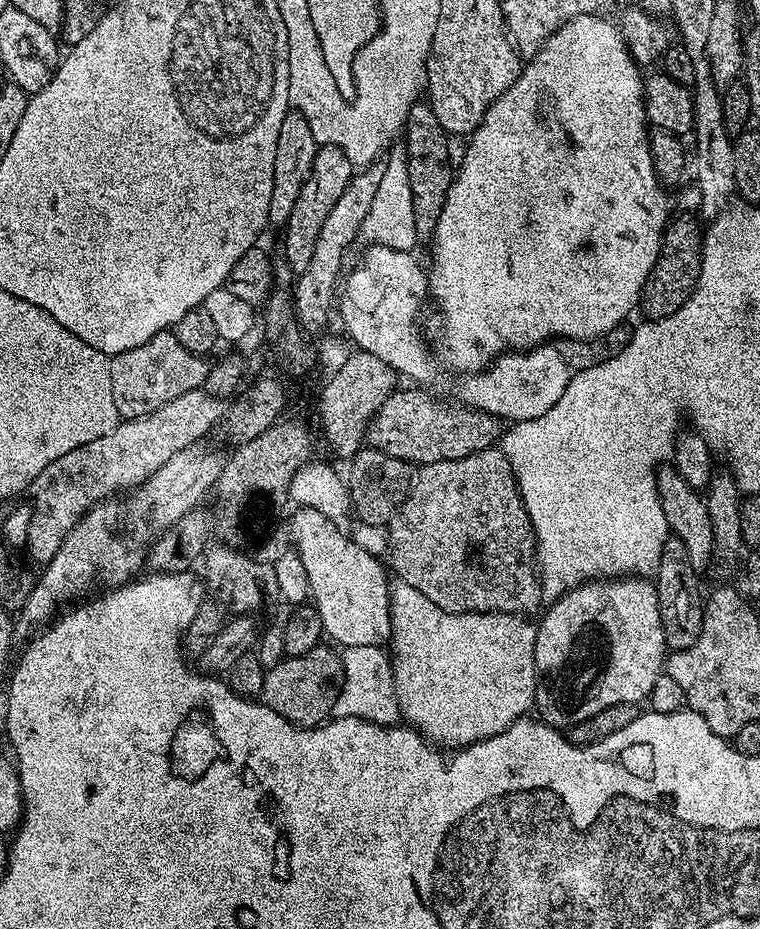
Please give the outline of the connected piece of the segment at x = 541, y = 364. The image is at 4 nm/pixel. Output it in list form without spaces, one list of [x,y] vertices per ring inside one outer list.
[[[547,343],[539,348],[506,352],[496,357],[484,371],[465,375],[456,392],[460,395],[461,405],[488,412],[501,421],[533,420],[546,414],[546,410],[550,410],[550,406],[554,406],[554,402],[566,394],[572,374],[559,347]]]

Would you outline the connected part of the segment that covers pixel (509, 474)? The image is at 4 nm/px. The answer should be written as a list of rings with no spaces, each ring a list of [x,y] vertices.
[[[493,446],[486,450],[478,450],[466,458],[454,458],[442,462],[430,462],[421,464],[415,469],[412,482],[409,486],[408,496],[398,506],[394,518],[386,526],[388,532],[388,548],[392,551],[391,571],[397,572],[399,579],[404,584],[414,586],[434,606],[438,606],[441,612],[511,612],[513,614],[532,614],[540,604],[542,589],[540,577],[536,566],[536,535],[530,522],[530,514],[526,514],[526,506],[520,497],[518,482],[514,478],[514,470],[506,458],[506,454],[499,447]]]

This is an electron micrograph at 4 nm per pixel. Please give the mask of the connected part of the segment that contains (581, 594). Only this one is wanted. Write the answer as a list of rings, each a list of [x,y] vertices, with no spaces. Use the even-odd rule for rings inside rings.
[[[609,578],[606,580],[589,580],[586,584],[579,584],[577,588],[570,588],[562,596],[555,597],[551,601],[548,613],[541,618],[536,628],[536,671],[538,679],[536,682],[535,711],[539,719],[557,730],[573,728],[578,722],[586,718],[594,718],[602,710],[619,704],[635,704],[647,701],[654,682],[662,674],[666,664],[666,649],[664,647],[664,635],[662,634],[662,618],[660,617],[660,603],[656,593],[656,585],[648,578]]]

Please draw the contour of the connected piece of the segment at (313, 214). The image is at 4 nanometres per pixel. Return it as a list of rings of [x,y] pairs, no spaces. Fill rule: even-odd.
[[[331,146],[317,147],[312,169],[302,186],[302,194],[298,194],[298,202],[294,202],[294,210],[290,210],[290,218],[282,225],[284,232],[282,260],[293,274],[298,274],[306,270],[306,266],[310,266],[310,257],[314,254],[314,242],[318,242],[318,233],[326,223],[330,210],[338,203],[342,190],[346,190],[353,171],[354,166],[342,149]]]

